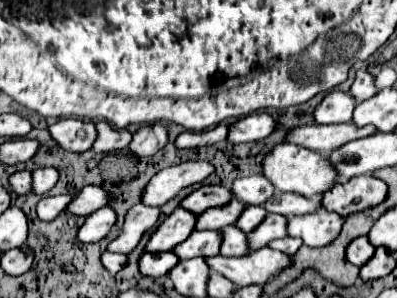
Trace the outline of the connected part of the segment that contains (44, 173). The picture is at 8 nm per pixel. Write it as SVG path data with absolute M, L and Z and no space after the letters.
M55 167L37 169L33 171L33 193L45 195L55 187L57 181L59 181L59 171Z

